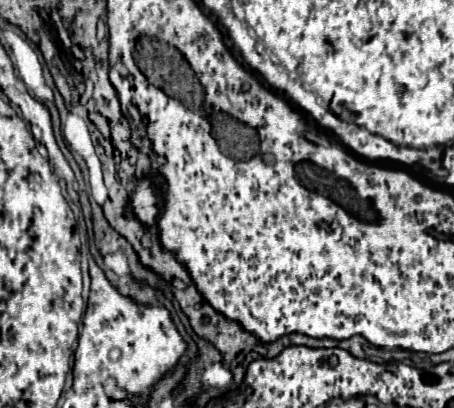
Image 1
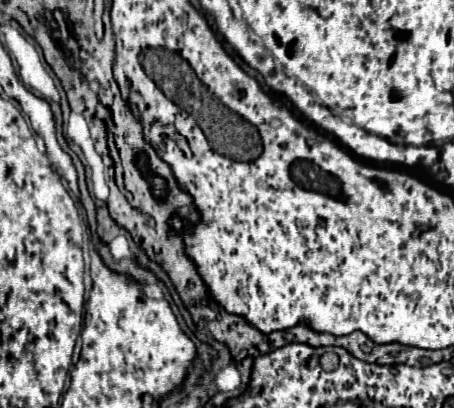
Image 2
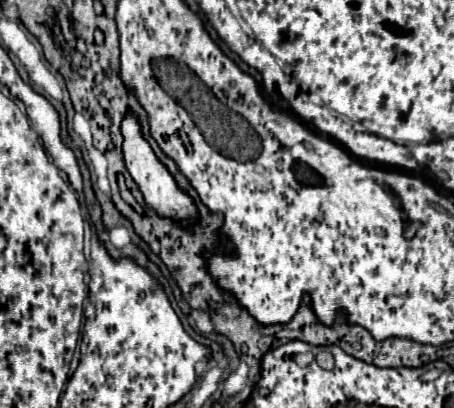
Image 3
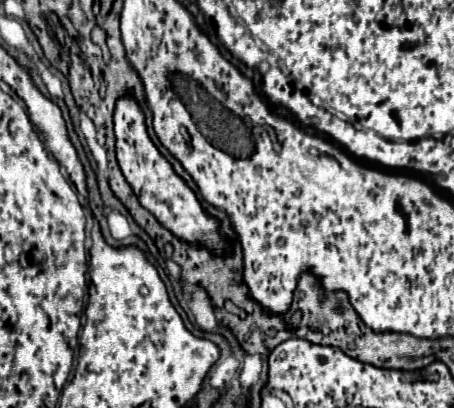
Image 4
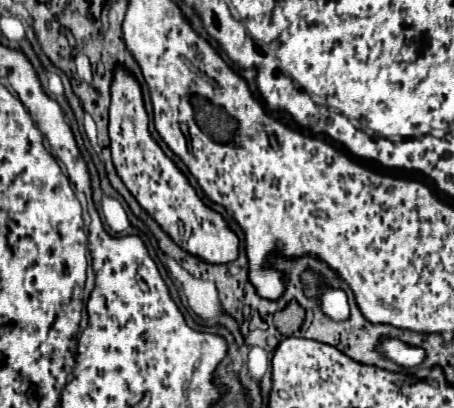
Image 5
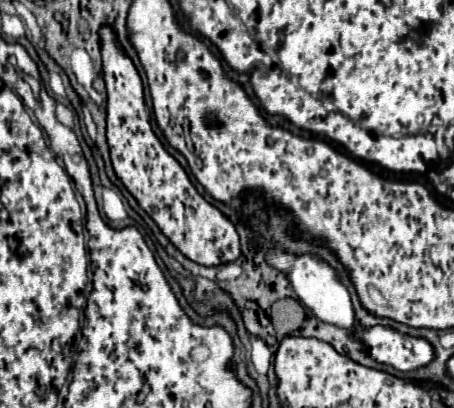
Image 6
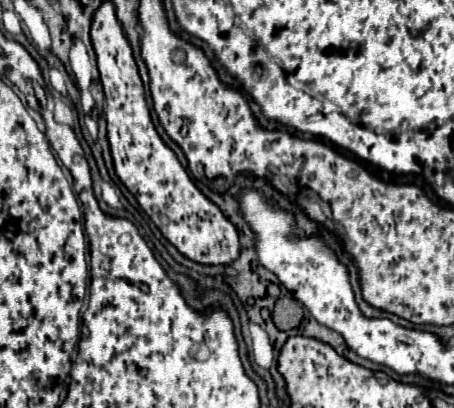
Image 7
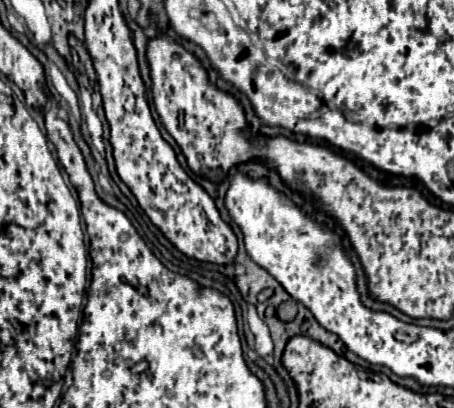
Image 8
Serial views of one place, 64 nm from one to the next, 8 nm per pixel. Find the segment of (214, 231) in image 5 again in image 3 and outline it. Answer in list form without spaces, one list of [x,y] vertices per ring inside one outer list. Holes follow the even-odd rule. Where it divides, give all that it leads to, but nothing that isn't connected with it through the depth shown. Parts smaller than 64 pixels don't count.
[[[126,116],[122,122],[122,136],[124,136],[124,162],[128,172],[132,174],[132,178],[136,180],[136,184],[140,186],[140,192],[144,192],[144,200],[148,200],[148,206],[156,212],[160,212],[160,216],[172,216],[174,220],[184,220],[184,222],[192,222],[196,218],[196,206],[192,204],[192,200],[182,194],[174,182],[174,178],[170,176],[170,172],[158,162],[158,158],[154,156],[150,144],[142,138],[140,134],[140,126],[134,120],[134,116]]]

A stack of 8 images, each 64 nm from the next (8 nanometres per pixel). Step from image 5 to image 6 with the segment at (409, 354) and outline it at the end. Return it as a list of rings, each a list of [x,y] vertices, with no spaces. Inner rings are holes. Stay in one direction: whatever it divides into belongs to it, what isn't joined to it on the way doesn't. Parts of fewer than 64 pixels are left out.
[[[376,326],[364,332],[356,332],[356,336],[364,340],[366,352],[374,360],[390,364],[402,372],[426,366],[434,358],[432,346],[426,340],[400,334],[386,326]]]

